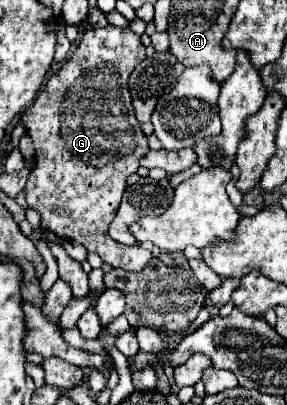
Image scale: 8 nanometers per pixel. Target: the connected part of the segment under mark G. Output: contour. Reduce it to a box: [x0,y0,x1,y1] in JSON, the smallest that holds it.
[21,25,151,271]

